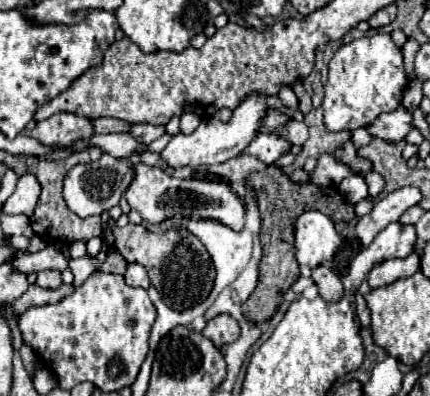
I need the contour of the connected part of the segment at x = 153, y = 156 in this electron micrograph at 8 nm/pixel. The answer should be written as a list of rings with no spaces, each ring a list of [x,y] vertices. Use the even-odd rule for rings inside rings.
[[[157,152],[135,154],[135,156],[131,158],[131,162],[145,162],[145,164],[149,164],[149,166],[157,166],[157,168],[163,168],[163,166],[165,166],[165,162],[161,160],[161,154],[157,154]]]

